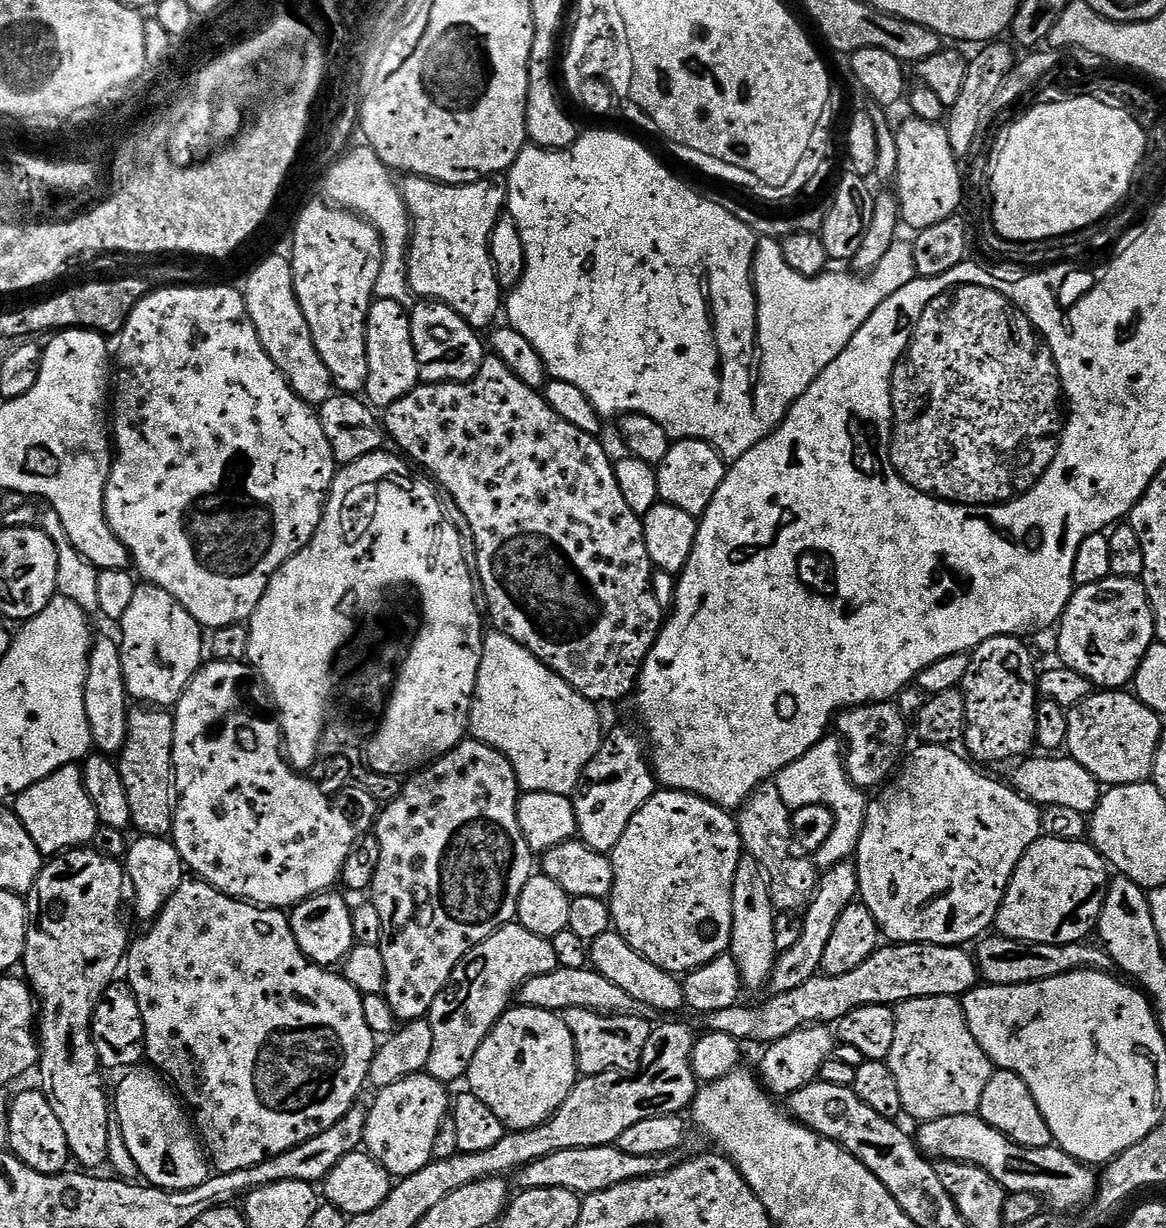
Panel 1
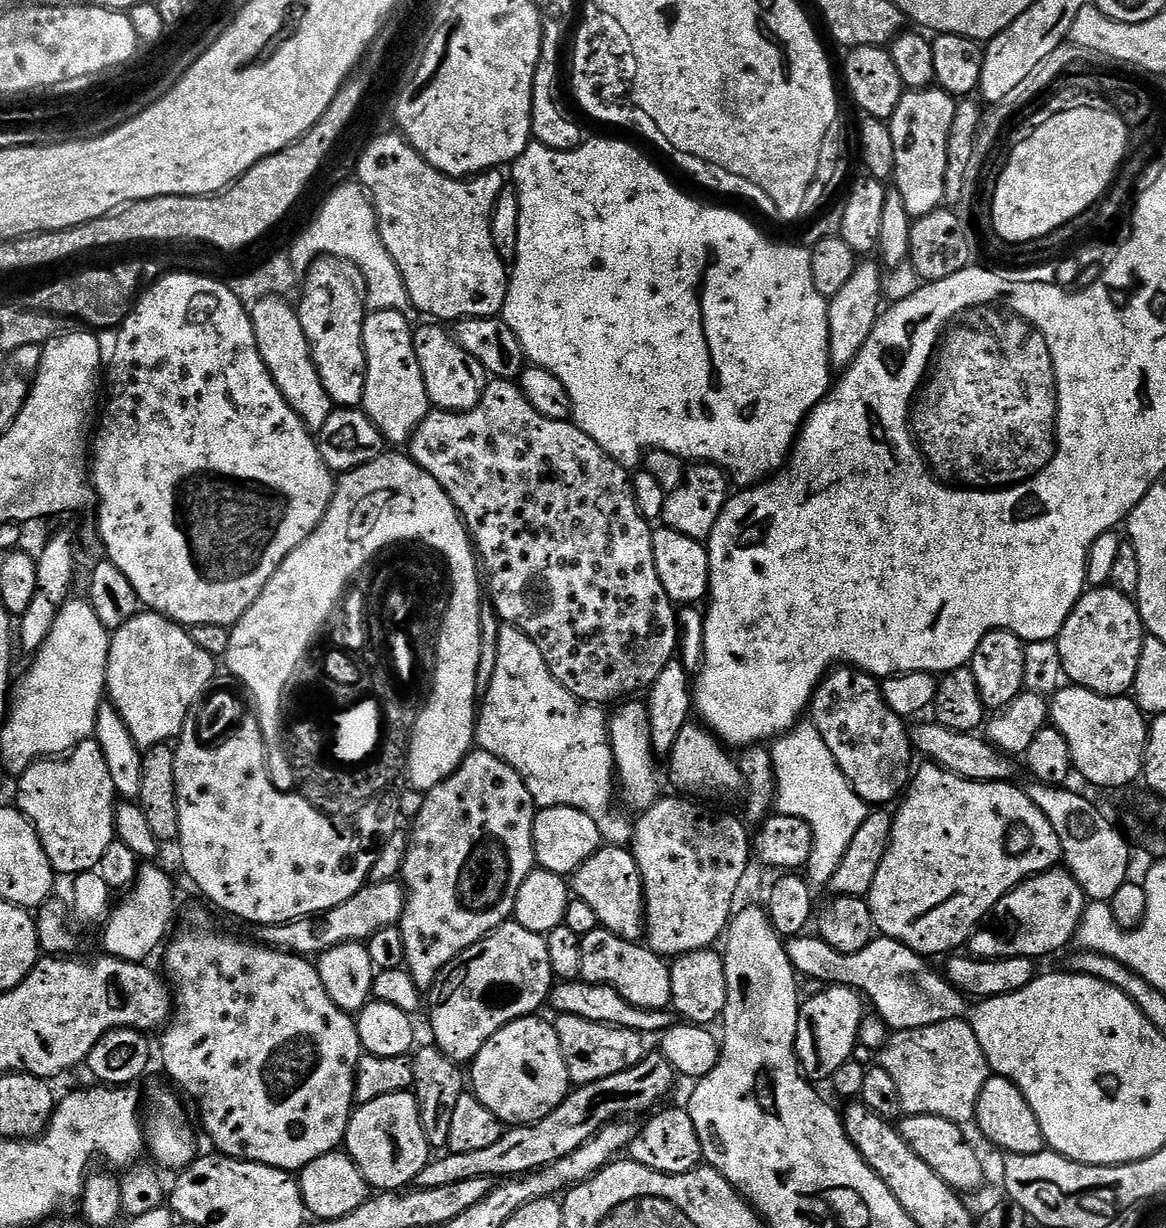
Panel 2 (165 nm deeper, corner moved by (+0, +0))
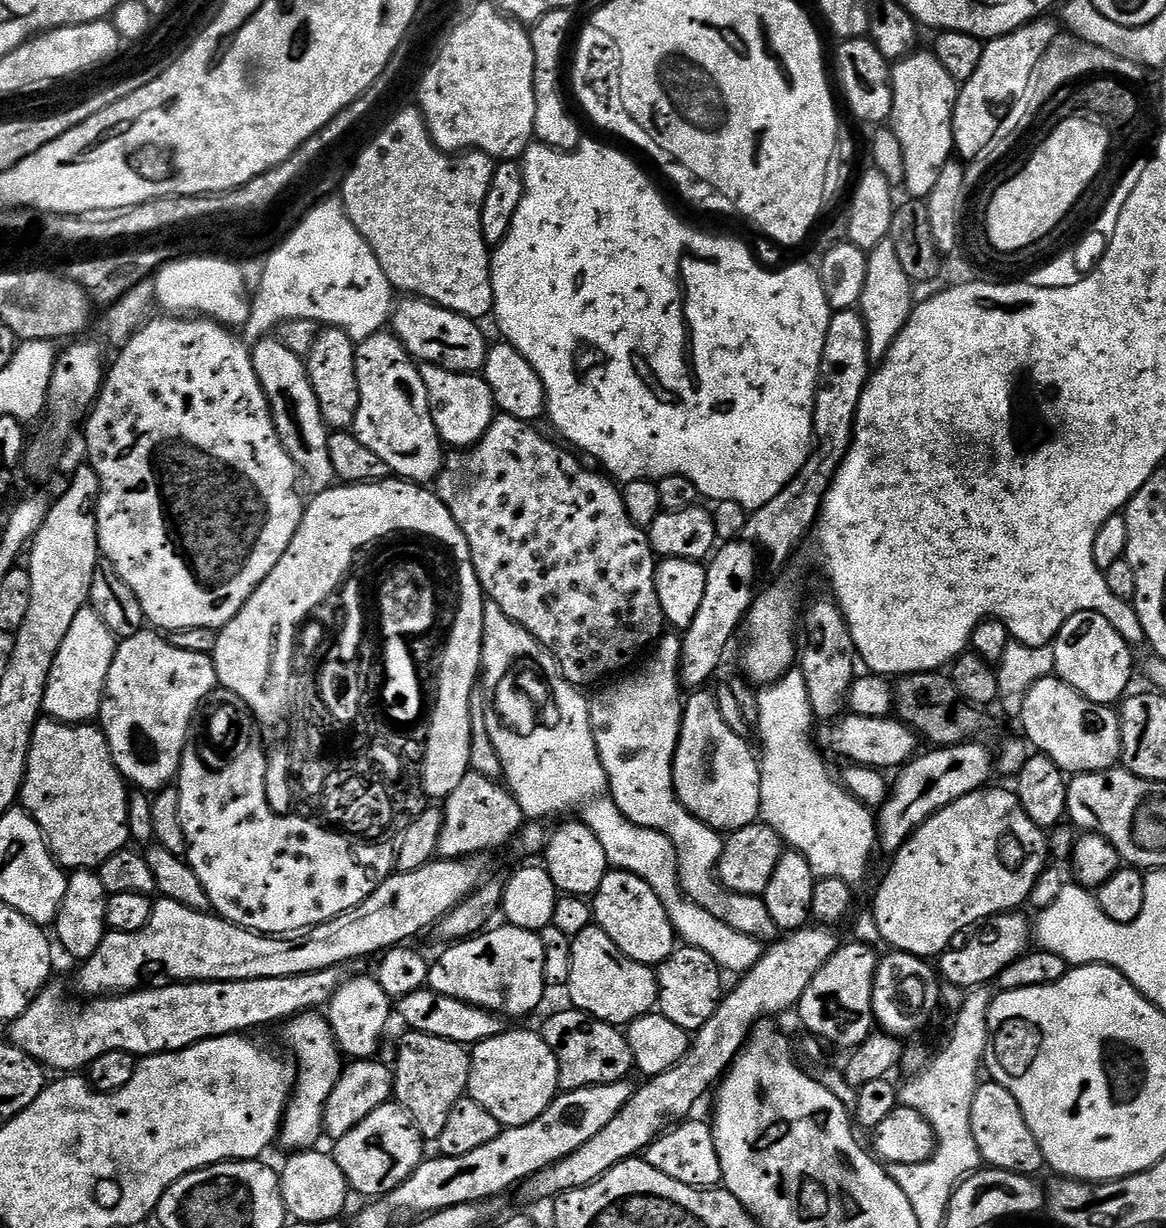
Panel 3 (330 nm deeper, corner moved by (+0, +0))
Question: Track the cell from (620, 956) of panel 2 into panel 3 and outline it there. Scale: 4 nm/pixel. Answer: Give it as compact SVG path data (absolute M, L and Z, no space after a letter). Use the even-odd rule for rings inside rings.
M598 927L582 930L572 937L570 974L566 985L571 1007L578 1012L598 1018L607 1024L627 1026L640 1016L647 1016L658 1004L658 982L656 973L634 958L626 958L618 946Z

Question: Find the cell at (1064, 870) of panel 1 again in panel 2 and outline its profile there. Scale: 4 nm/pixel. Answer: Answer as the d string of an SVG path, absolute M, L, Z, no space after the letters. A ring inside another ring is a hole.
M1057 866L1049 872L1039 872L1037 876L1022 881L996 903L996 921L989 928L977 927L966 945L967 951L982 960L1007 956L1048 956L1073 943L1085 907L1084 891L1069 871Z

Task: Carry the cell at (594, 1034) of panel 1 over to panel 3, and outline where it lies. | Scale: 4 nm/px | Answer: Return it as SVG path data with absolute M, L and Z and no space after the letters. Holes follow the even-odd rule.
M556 1012L542 1027L544 1041L554 1050L558 1062L560 1092L573 1092L625 1079L633 1071L627 1035L617 1025L607 1024L584 1012Z

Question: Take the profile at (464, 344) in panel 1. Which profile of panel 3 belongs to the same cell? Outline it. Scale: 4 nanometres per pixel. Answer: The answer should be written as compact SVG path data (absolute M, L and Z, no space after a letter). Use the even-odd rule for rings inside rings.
M421 363L419 370L422 382L426 386L434 426L438 430L441 441L456 450L470 448L478 443L486 434L488 427L492 425L494 413L497 411L492 391L484 381L483 375L451 372L437 364L426 363Z

